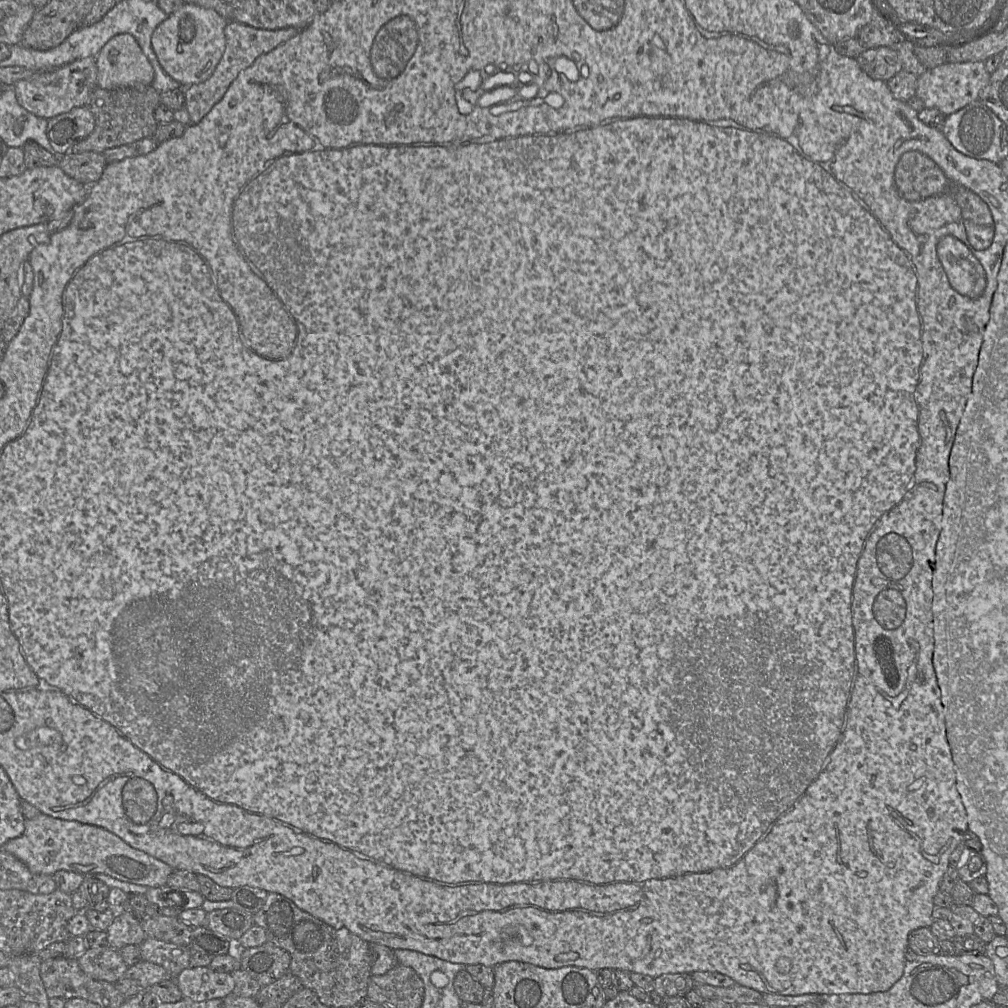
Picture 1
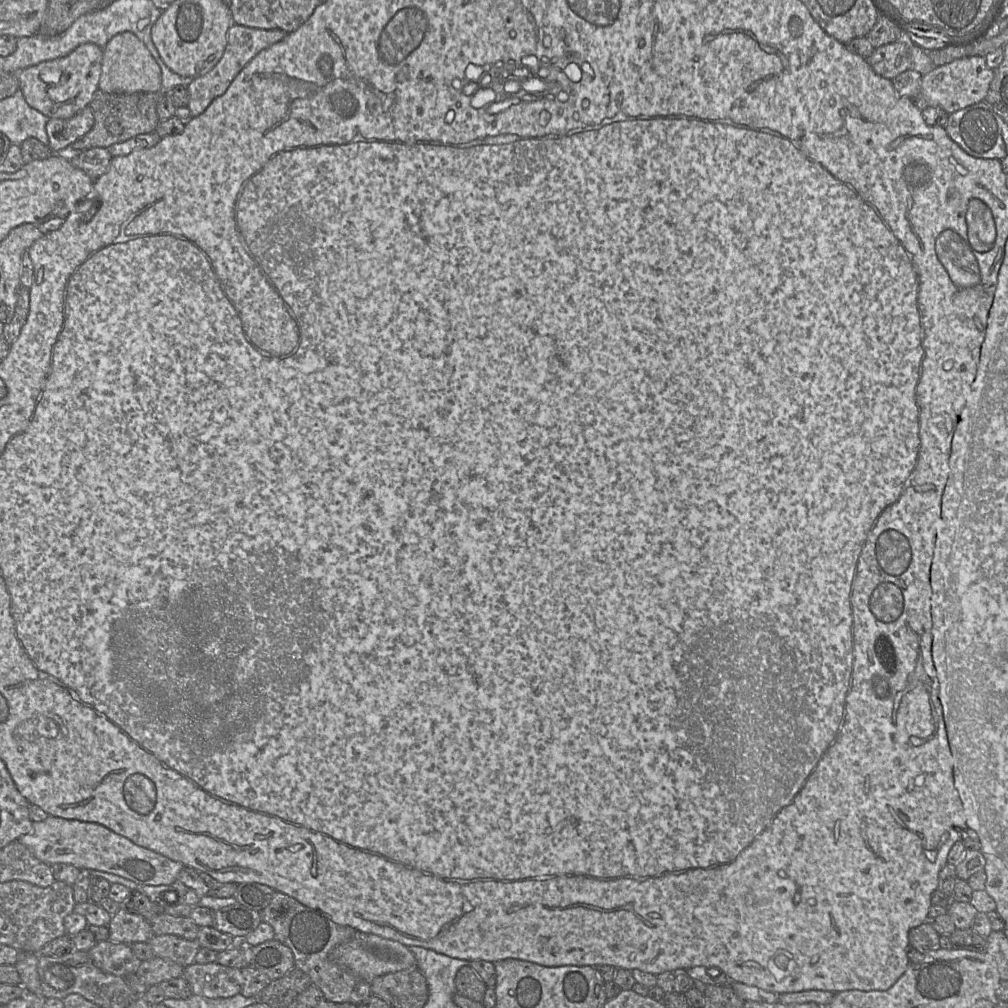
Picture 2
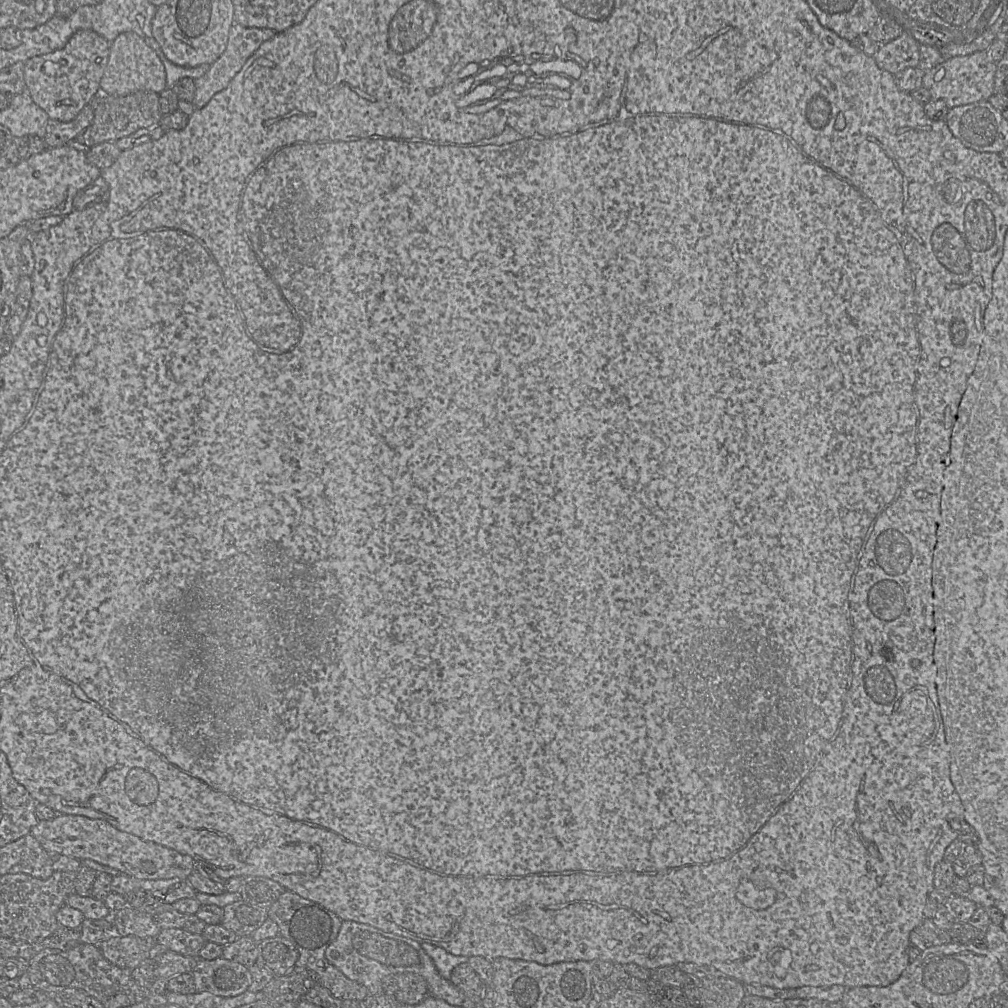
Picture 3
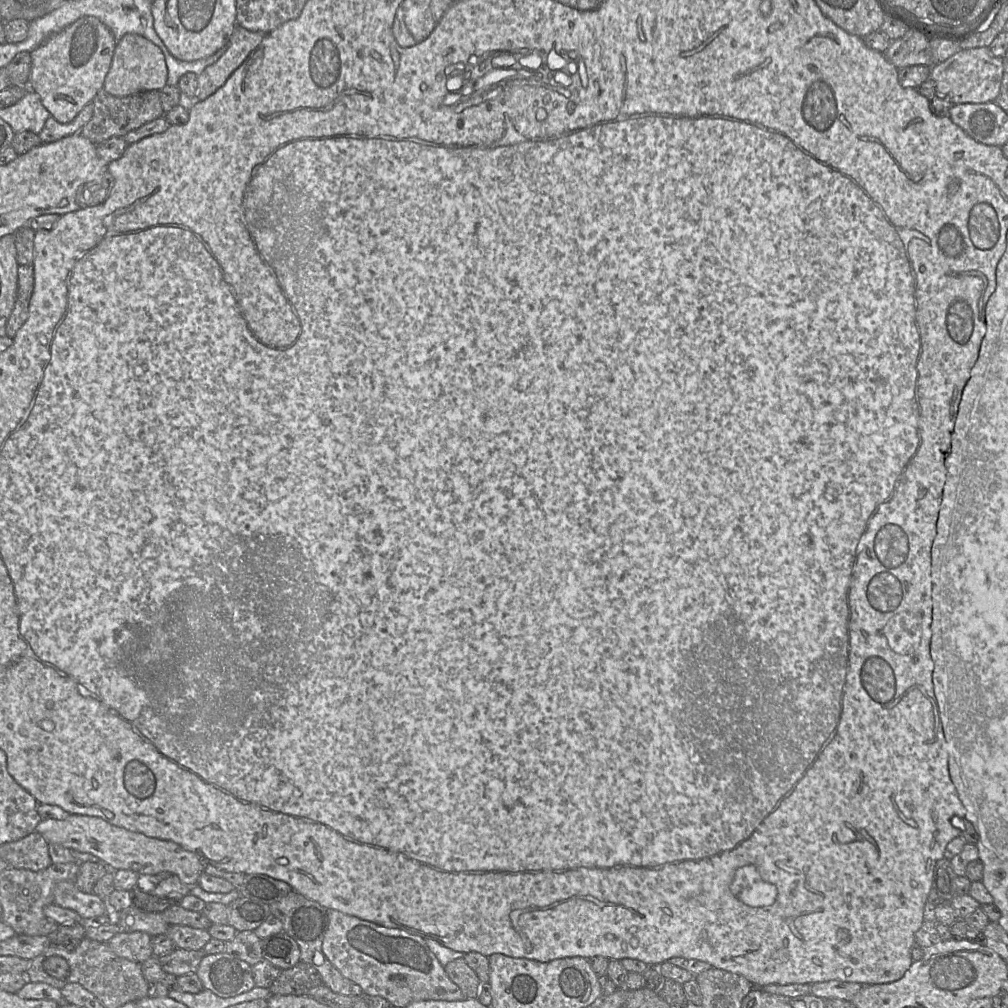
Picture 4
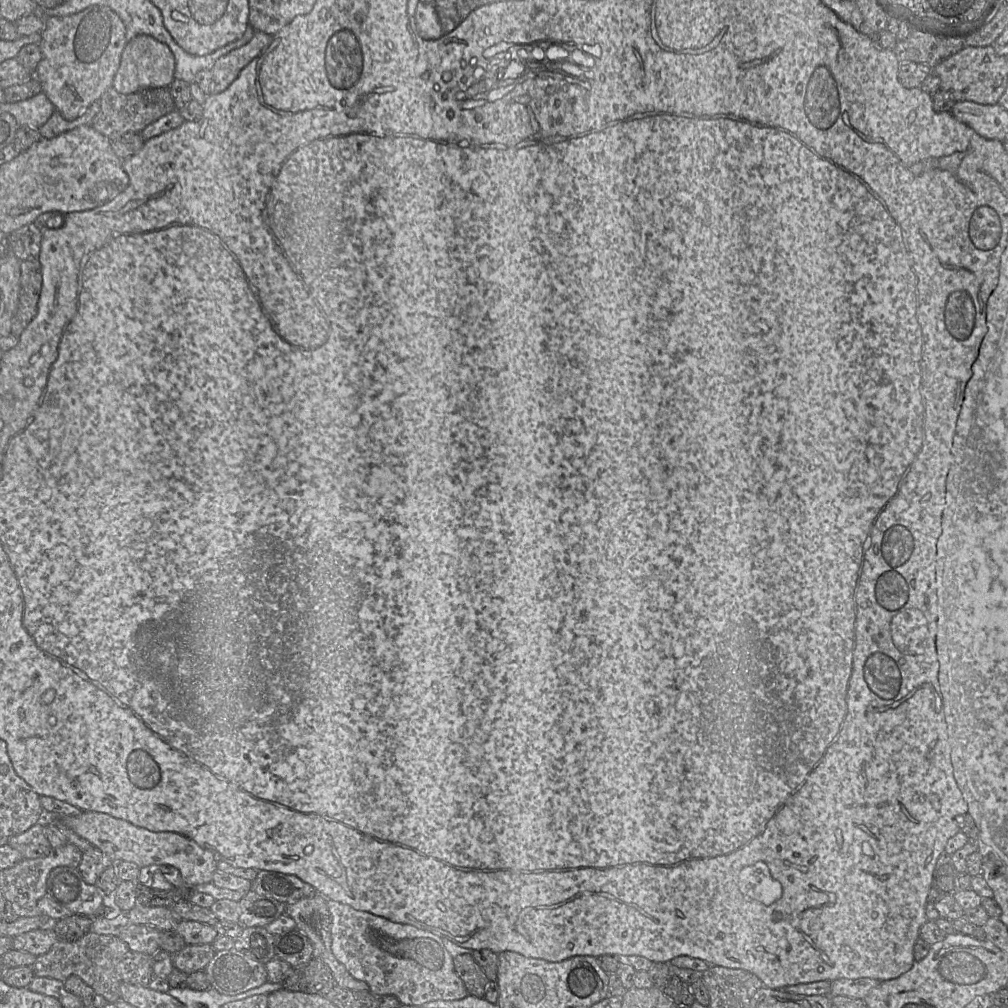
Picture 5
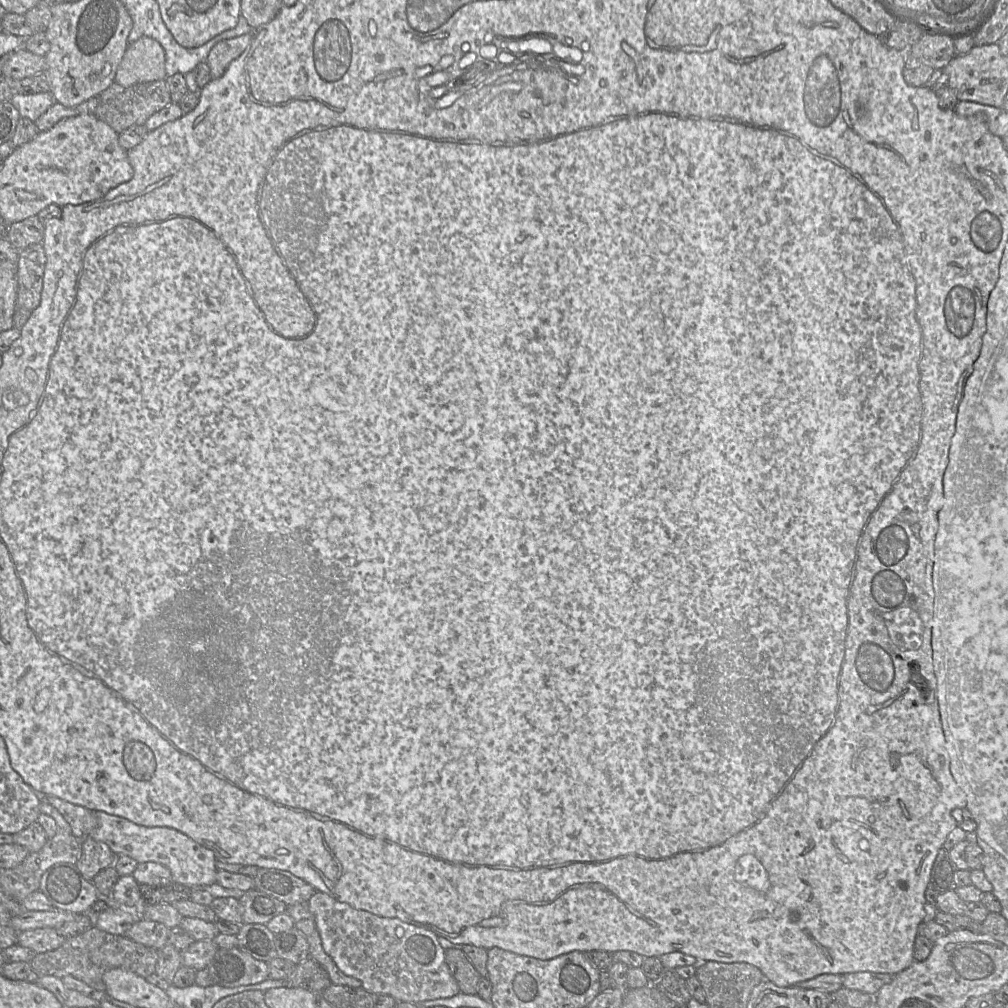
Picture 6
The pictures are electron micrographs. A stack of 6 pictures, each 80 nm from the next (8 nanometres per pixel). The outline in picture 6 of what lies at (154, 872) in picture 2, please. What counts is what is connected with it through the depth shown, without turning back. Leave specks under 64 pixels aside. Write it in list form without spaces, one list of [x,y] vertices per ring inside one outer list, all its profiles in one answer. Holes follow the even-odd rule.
[[[96,811],[96,816],[97,826],[89,836],[105,843],[117,856],[128,856],[138,863],[160,863],[170,870],[172,881],[190,888],[216,883],[218,870],[213,851],[182,832],[169,827],[141,826],[102,811]]]

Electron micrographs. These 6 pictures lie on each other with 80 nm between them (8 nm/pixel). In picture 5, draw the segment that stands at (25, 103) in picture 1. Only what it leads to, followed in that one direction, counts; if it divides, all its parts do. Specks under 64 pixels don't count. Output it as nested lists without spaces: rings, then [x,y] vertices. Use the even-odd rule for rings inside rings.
[[[94,4],[81,12],[69,16],[47,16],[42,31],[40,48],[42,59],[34,76],[42,85],[42,92],[65,119],[73,120],[93,101],[98,101],[101,94],[110,87],[121,52],[125,43],[125,25],[110,7]]]

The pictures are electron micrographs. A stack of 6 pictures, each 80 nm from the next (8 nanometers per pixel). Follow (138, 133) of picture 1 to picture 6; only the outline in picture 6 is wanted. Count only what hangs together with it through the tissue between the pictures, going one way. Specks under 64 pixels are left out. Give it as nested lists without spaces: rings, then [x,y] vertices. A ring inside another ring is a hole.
[[[166,79],[144,82],[129,87],[113,83],[98,96],[95,115],[120,134],[133,125],[145,124],[154,113],[172,102]]]

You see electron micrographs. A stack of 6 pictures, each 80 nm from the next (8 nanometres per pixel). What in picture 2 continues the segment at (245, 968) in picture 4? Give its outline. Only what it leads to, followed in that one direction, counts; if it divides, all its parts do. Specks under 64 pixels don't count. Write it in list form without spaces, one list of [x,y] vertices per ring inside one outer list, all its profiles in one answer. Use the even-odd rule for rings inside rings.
[[[192,963],[183,975],[192,994],[207,998],[229,998],[240,993],[243,986],[241,969],[220,965]]]

